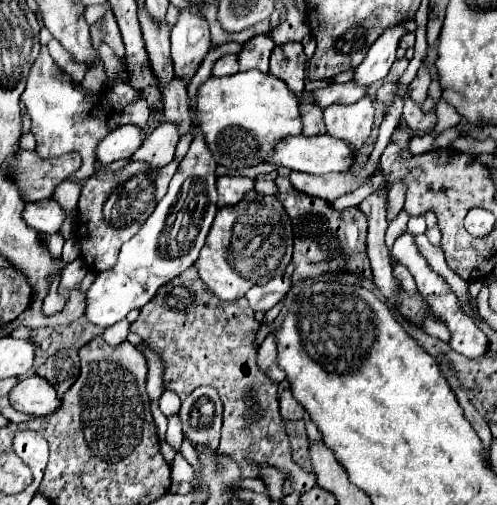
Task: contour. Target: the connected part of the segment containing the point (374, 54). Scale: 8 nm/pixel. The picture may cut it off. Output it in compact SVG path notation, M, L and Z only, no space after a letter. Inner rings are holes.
M404 19L400 23L396 23L394 27L386 29L380 39L376 39L376 43L370 47L366 59L362 61L362 65L354 71L354 81L358 81L360 85L372 85L372 83L380 83L392 63L396 61L396 49L400 45L400 39L402 35L406 35L406 27L404 23L410 21L410 19Z

